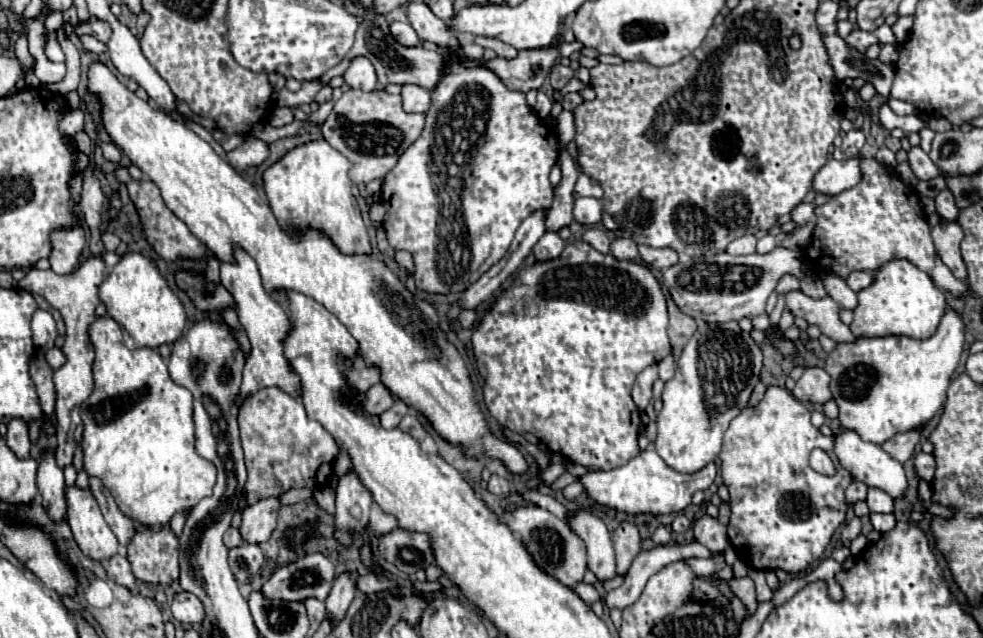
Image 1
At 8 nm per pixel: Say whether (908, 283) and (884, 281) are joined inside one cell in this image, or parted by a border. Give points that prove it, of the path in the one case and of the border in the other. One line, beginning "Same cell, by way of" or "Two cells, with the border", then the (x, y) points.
Same cell, by way of (909, 287)

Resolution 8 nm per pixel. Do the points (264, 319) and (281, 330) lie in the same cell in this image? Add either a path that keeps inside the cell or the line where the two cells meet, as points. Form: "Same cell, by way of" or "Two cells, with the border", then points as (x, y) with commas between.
Same cell, by way of (270, 324)

